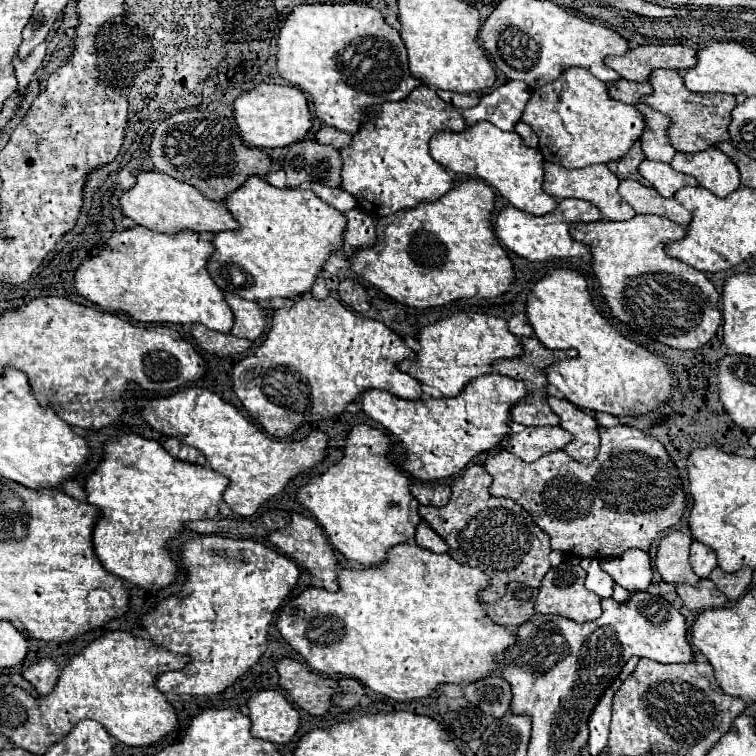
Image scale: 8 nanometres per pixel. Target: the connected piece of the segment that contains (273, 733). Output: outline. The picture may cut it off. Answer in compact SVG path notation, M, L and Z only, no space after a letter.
M259 690L247 700L251 734L255 738L287 744L299 728L299 712L279 690Z

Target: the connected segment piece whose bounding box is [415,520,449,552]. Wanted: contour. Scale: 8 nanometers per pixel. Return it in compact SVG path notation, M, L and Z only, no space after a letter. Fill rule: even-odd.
M421 520L415 528L415 542L421 544L423 548L433 550L433 552L447 552L449 550L449 544L425 520Z

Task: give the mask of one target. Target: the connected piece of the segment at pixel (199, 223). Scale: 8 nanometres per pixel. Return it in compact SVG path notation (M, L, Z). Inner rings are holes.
M157 170L139 172L137 184L121 196L119 206L123 210L123 216L129 216L135 224L155 232L179 232L179 230L219 232L239 228L239 224L233 220L233 216L221 202L209 200L201 192L197 192L197 188Z

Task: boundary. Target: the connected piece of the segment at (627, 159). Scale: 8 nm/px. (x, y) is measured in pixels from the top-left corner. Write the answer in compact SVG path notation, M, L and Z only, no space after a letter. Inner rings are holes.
M635 142L623 158L607 162L607 168L609 168L609 170L611 170L619 180L623 180L623 178L635 178L637 182L647 184L647 182L639 176L639 172L637 172L637 166L639 166L639 162L641 162L643 158L645 158L645 156L643 156L641 144L639 144L639 142Z

